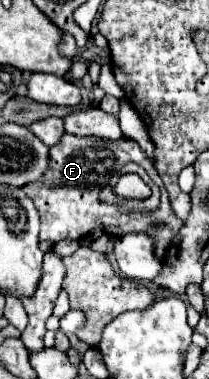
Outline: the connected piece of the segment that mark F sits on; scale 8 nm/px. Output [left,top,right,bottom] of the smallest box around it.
[25,134,183,258]

